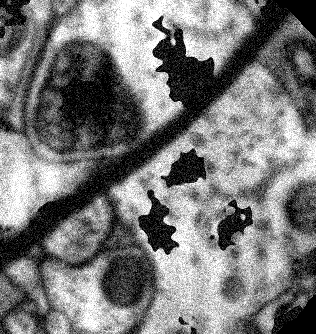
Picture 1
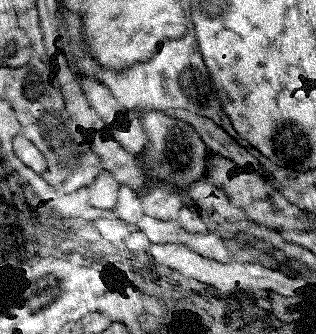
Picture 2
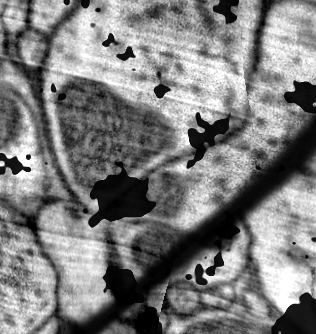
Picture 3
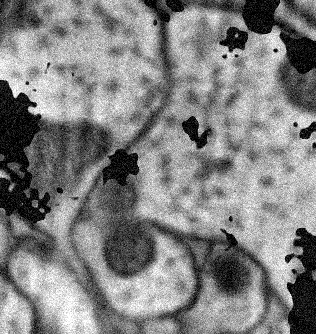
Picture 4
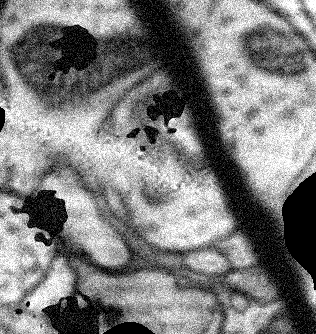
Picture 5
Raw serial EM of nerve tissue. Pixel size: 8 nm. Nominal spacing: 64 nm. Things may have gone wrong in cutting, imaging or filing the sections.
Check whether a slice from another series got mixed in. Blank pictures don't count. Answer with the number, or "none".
2

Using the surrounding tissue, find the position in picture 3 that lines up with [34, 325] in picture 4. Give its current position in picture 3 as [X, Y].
[56, 301]

